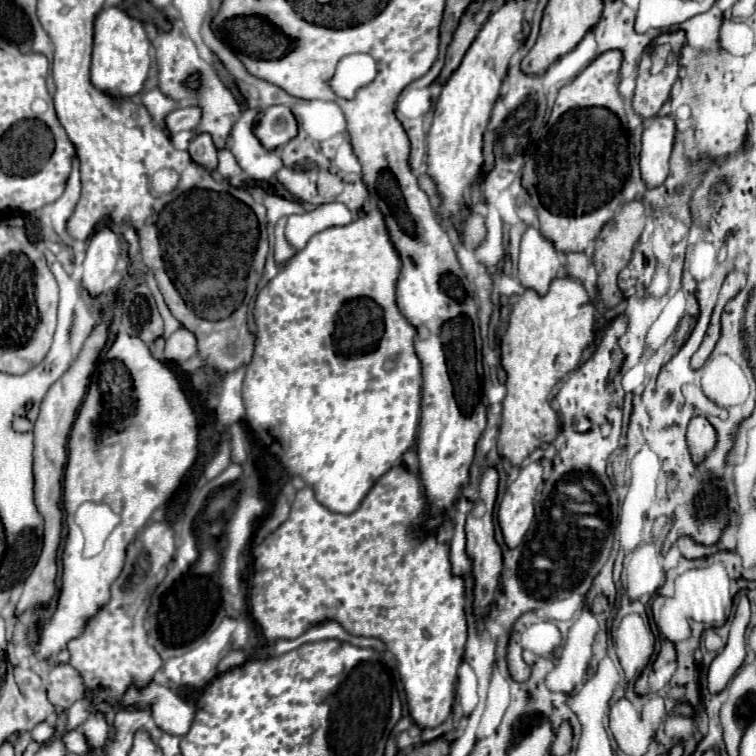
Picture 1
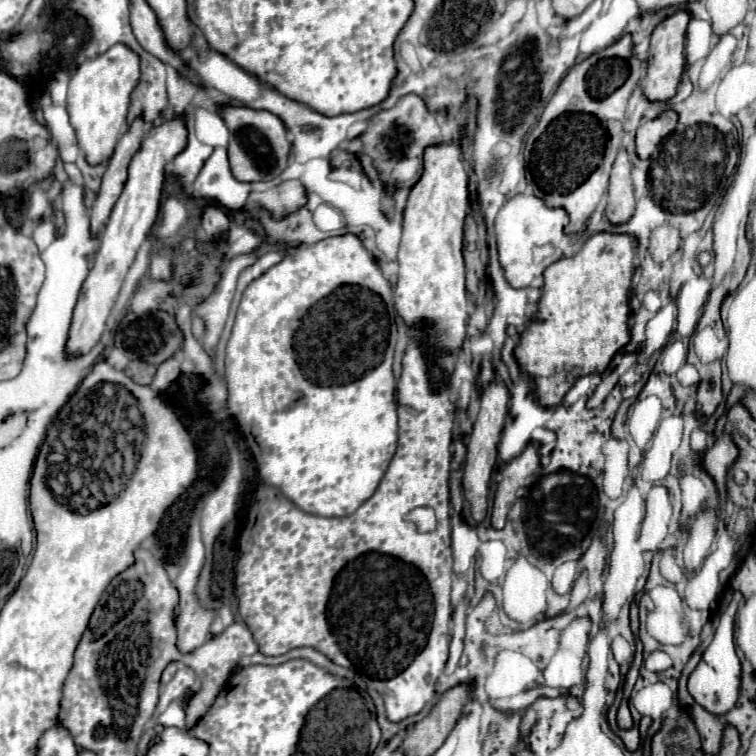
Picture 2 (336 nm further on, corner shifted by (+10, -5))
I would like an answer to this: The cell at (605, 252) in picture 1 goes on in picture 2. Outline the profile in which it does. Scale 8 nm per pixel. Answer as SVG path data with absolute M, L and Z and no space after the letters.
M622 149L616 157L616 163L610 173L610 185L608 185L608 205L606 205L606 217L610 223L626 223L634 213L634 185L630 177L630 161L628 153Z

